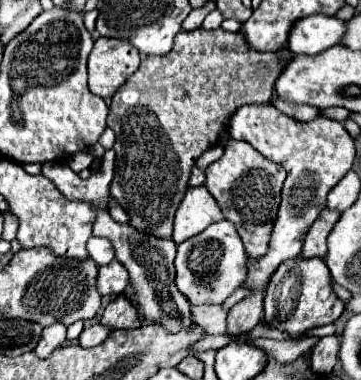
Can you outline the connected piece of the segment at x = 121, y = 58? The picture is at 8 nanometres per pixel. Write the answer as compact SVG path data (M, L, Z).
M98 38L88 56L88 88L100 98L110 98L140 66L140 54L116 38Z

